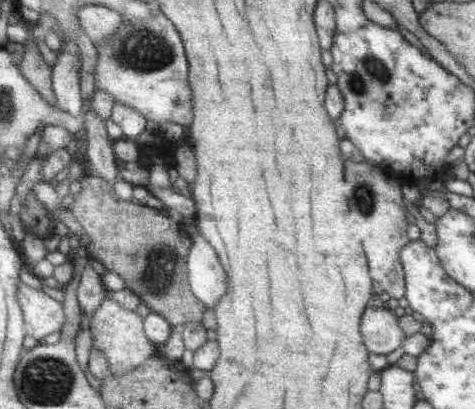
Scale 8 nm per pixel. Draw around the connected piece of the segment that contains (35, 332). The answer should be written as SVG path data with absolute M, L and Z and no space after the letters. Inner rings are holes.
M21 282L18 287L18 298L26 314L26 335L42 343L47 335L51 335L53 331L59 332L63 327L65 312L62 303L51 295Z

